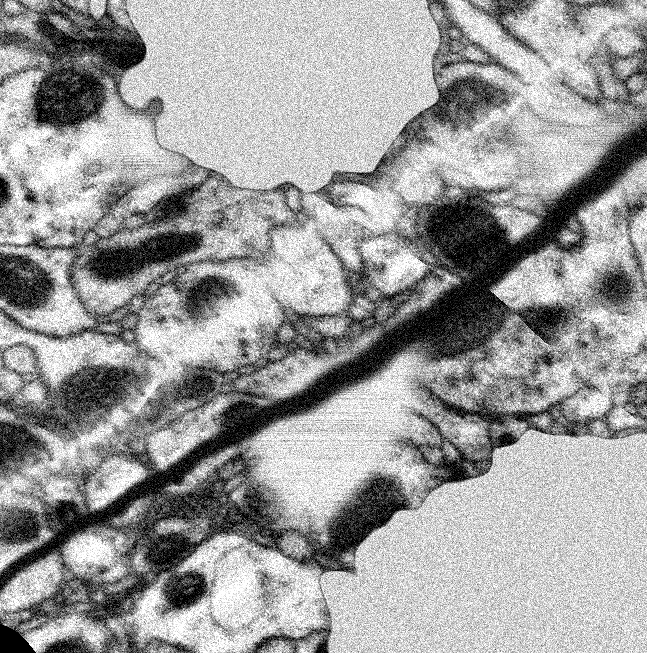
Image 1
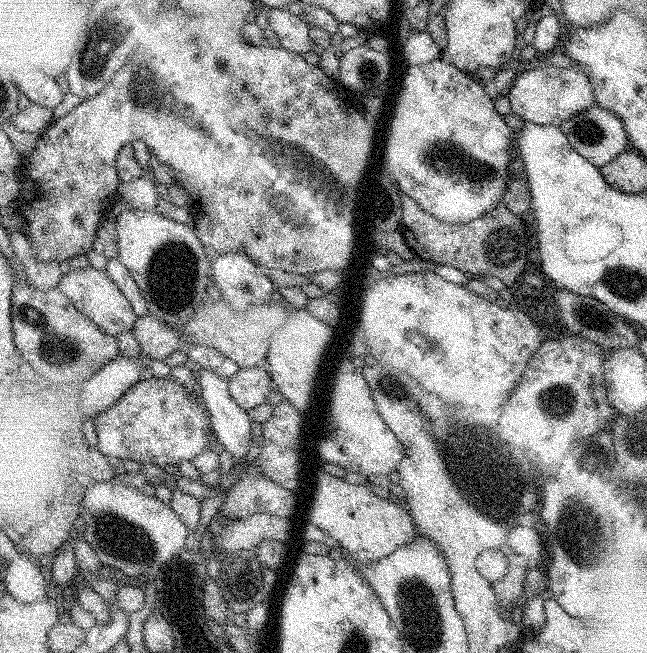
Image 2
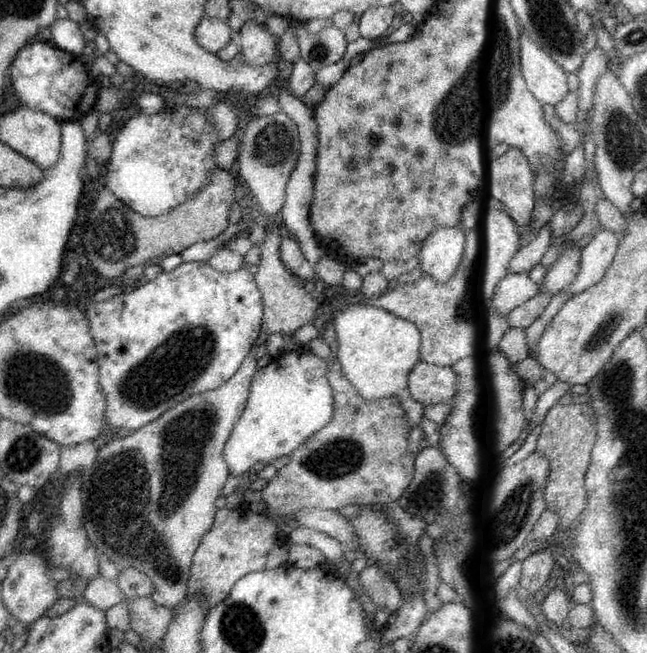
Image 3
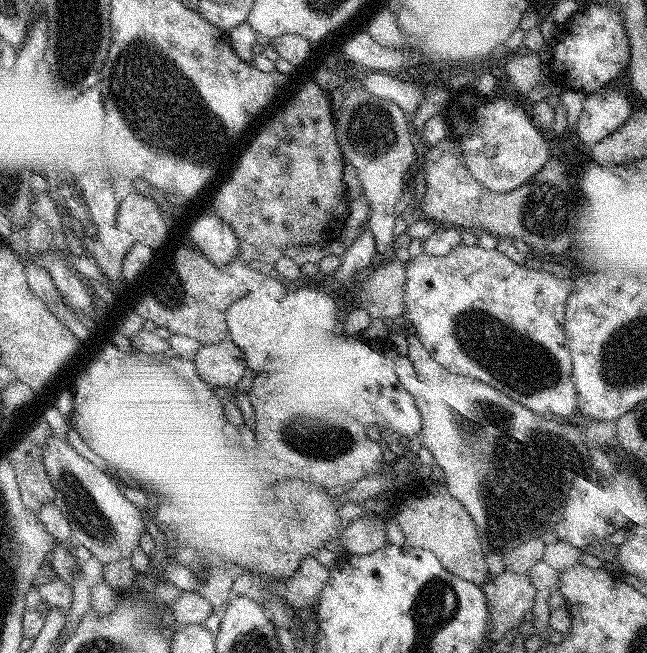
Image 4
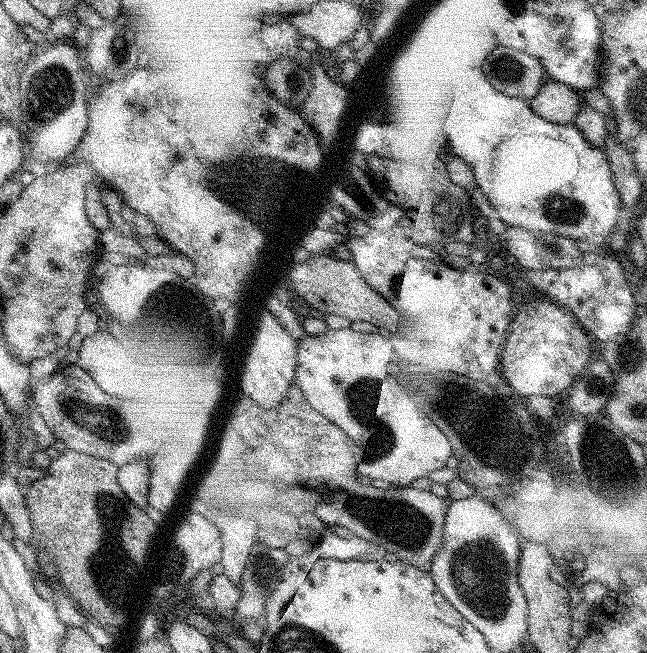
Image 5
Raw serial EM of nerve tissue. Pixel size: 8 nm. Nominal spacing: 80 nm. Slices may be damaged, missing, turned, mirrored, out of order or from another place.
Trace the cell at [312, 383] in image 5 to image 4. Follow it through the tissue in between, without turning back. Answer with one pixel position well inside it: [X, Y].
[356, 375]

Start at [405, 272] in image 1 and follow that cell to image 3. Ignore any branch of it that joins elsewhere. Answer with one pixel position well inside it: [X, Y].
[438, 259]

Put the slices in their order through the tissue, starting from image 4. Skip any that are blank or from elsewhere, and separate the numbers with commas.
4, 3, 2, 1, 5

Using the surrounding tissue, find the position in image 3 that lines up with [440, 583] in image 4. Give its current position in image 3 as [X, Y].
[227, 608]

